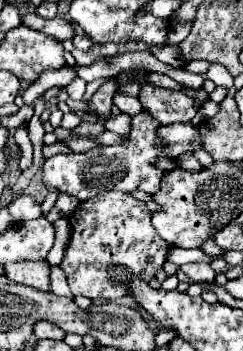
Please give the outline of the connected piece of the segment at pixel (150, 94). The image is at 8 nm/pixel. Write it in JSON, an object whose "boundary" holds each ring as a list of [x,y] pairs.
{"boundary":[[[144,84],[138,98],[144,110],[148,110],[164,126],[174,122],[190,122],[196,116],[194,100],[182,92],[170,92],[152,84]]]}

